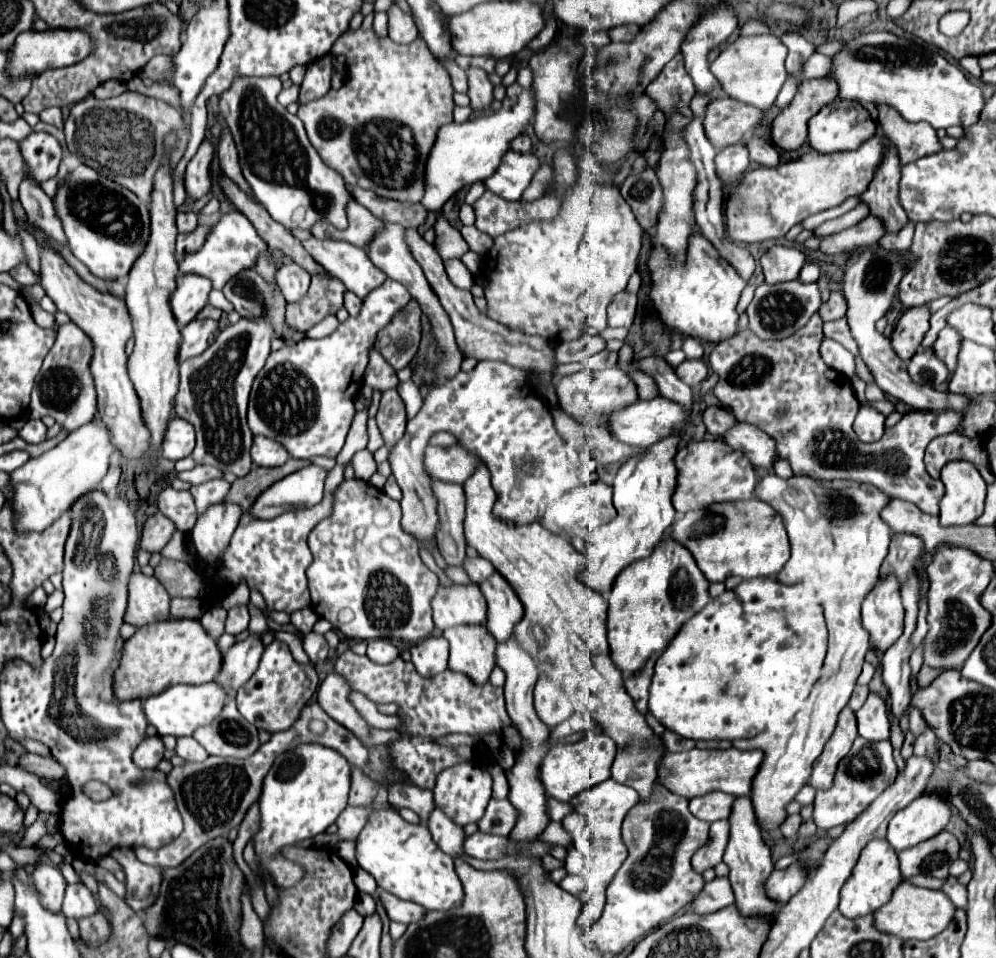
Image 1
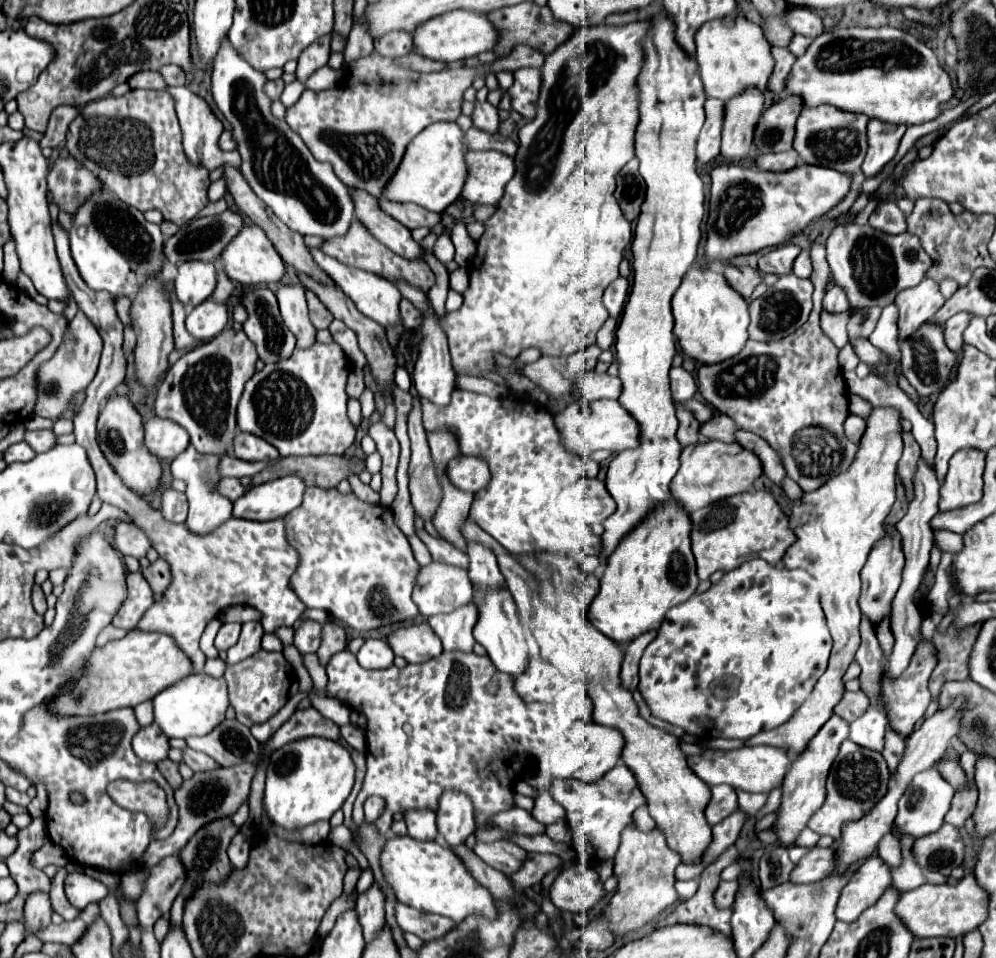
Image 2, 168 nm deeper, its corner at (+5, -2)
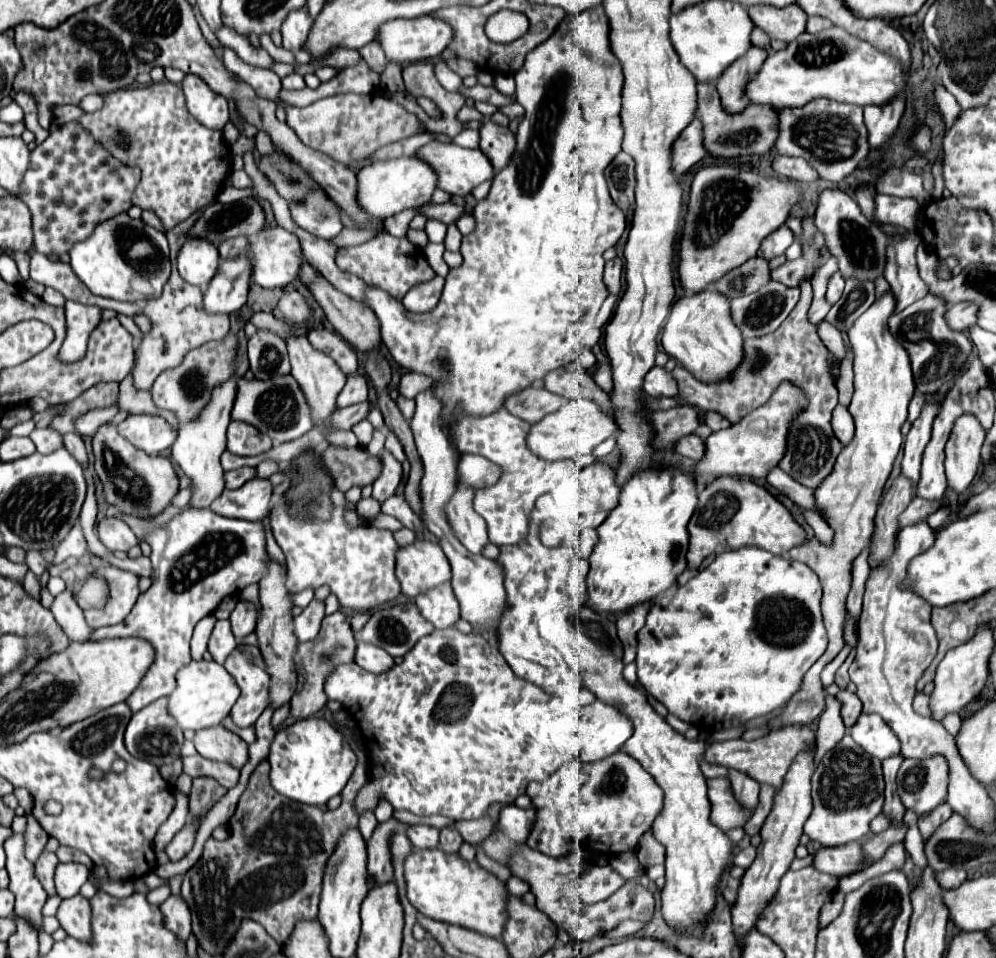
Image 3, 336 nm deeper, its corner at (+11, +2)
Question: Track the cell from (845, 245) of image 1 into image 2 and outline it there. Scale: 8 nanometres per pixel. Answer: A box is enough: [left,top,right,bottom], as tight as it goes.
[868,202,906,234]

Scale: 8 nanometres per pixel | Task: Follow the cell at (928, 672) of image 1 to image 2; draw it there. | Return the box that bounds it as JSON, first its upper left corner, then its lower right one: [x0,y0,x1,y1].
[928,626,980,698]

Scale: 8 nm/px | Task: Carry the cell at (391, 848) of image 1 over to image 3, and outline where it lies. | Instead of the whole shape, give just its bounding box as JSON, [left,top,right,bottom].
[404,848,510,938]

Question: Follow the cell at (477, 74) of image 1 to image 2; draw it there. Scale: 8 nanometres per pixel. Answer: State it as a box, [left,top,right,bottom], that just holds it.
[472,102,498,132]

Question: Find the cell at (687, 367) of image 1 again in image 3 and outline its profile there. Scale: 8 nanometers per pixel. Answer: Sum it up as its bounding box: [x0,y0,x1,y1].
[644,366,678,398]

